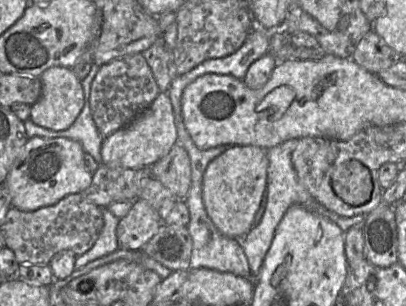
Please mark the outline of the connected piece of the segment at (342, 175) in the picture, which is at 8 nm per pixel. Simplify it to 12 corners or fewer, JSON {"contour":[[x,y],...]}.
{"contour":[[357,160],[337,166],[331,186],[354,207],[373,191],[369,169]]}

